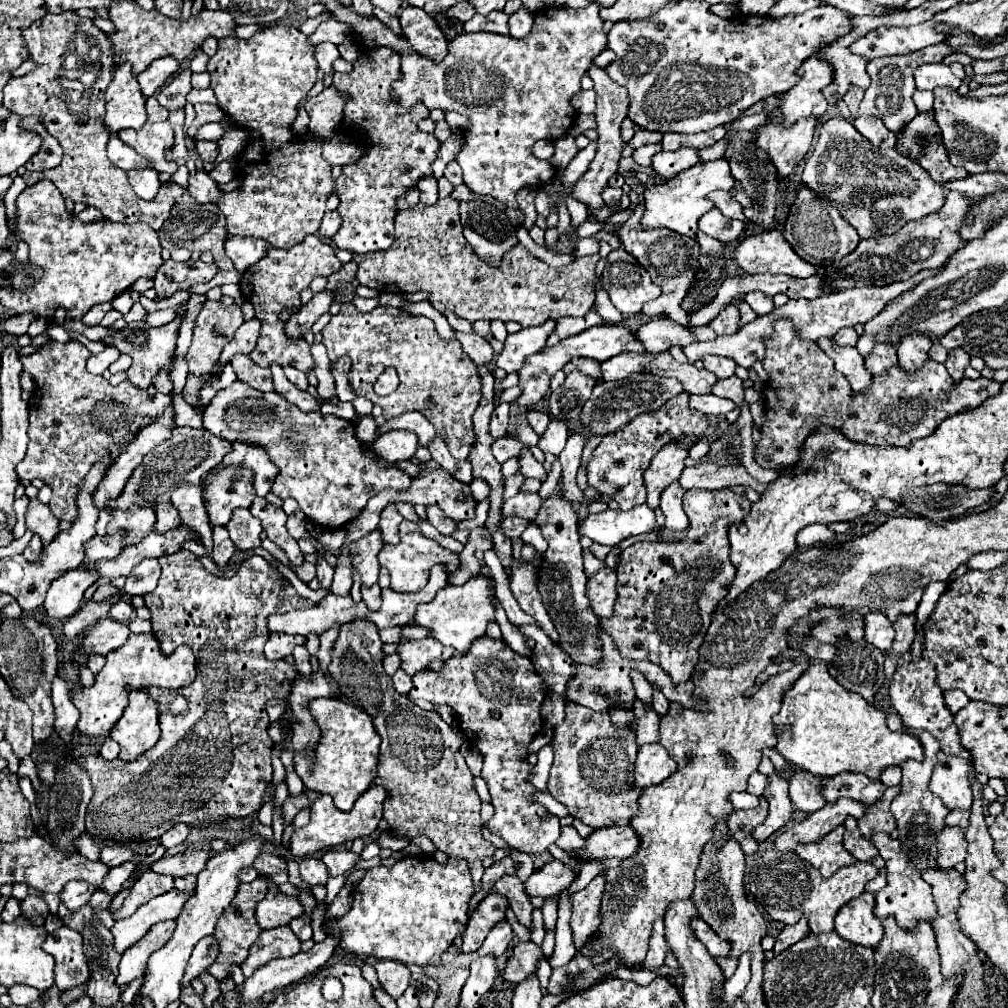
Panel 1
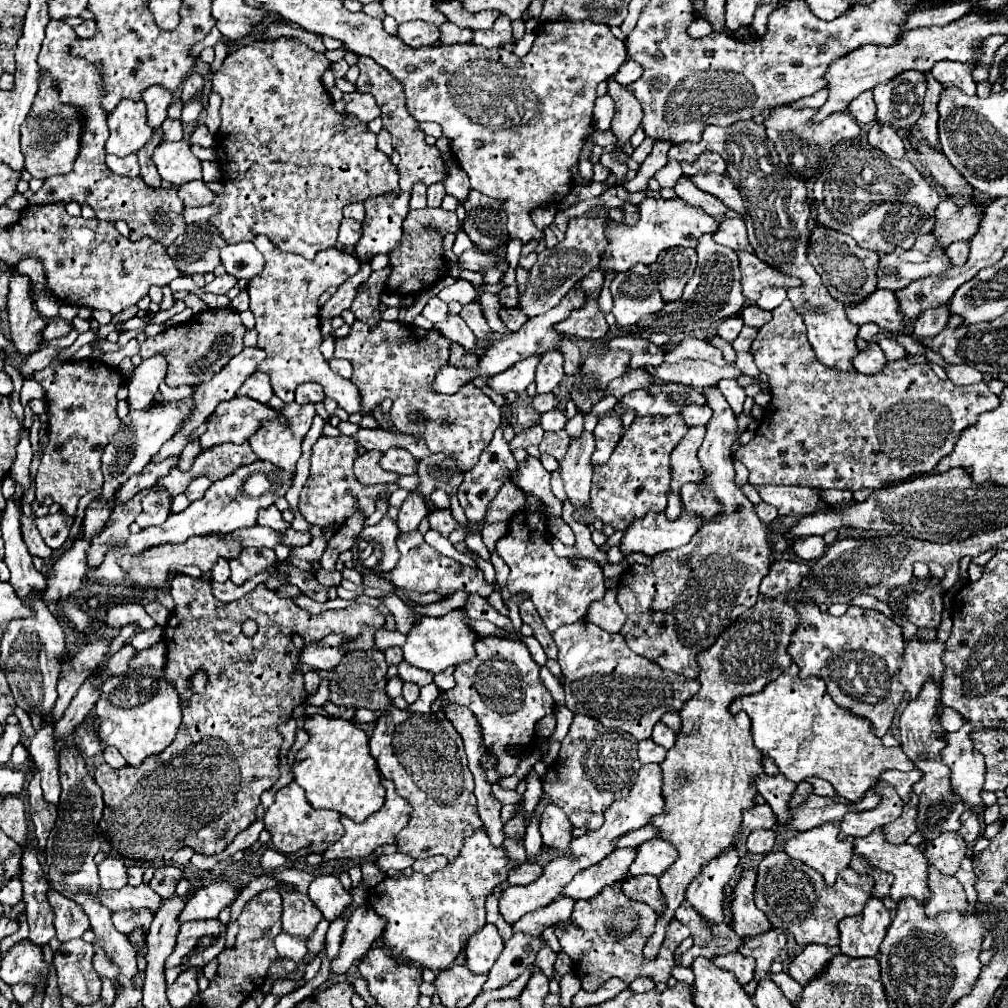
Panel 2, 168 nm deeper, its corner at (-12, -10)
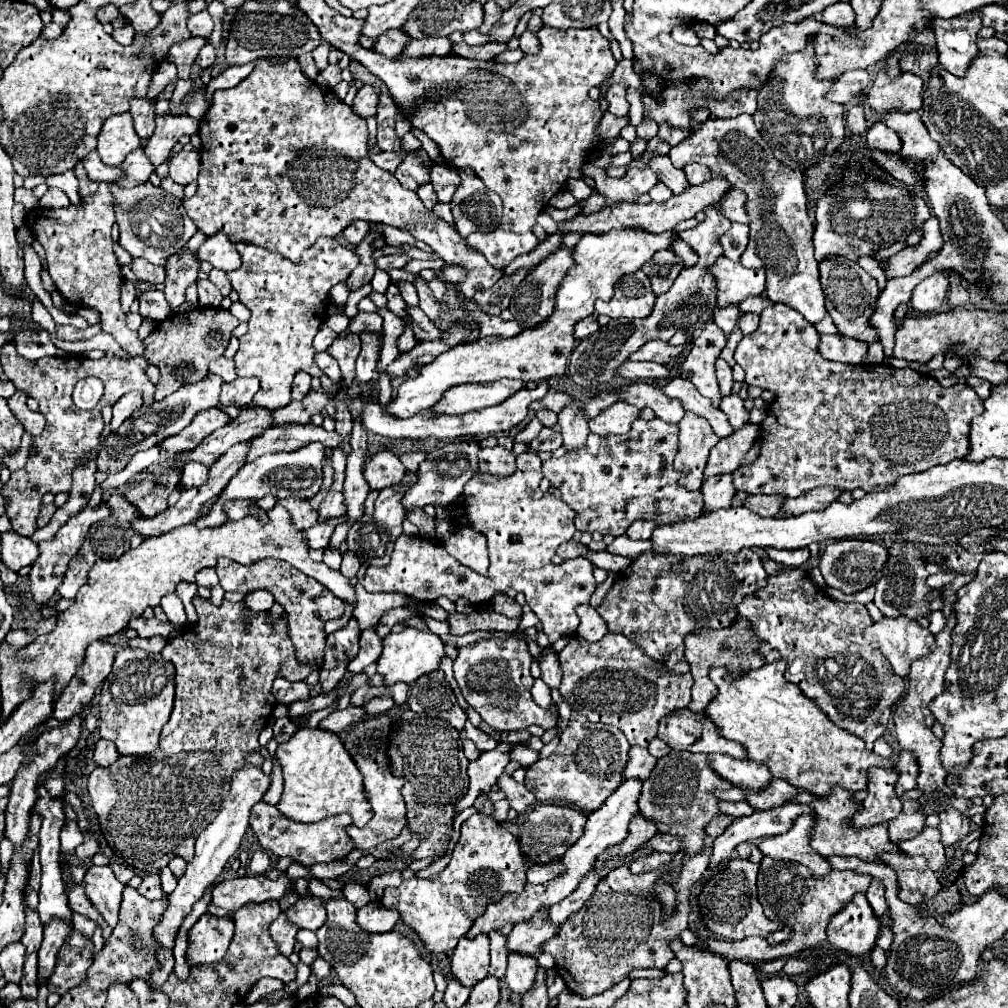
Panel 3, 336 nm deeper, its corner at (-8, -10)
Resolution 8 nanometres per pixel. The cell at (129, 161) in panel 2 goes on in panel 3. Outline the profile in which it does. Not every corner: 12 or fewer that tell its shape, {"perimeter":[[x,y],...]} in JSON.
{"perimeter":[[98,151],[84,157],[92,181],[118,181],[120,167],[102,163]]}

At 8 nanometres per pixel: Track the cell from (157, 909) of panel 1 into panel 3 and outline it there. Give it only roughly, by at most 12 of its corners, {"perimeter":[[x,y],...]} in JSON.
{"perimeter":[[236,877],[212,887],[210,905],[236,911],[250,901],[278,901],[290,881]]}

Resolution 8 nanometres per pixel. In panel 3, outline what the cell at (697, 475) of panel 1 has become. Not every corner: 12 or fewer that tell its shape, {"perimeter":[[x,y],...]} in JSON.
{"perimeter":[[816,487],[796,499],[786,497],[780,511],[800,515],[824,511],[840,491]]}

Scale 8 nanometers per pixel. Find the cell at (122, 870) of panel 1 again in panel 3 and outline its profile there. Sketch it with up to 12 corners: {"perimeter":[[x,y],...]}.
{"perimeter":[[110,863],[118,881],[128,885],[128,881],[134,877],[134,869]]}

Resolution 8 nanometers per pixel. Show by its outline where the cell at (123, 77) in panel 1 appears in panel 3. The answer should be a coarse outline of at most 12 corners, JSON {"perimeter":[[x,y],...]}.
{"perimeter":[[130,111],[104,121],[96,147],[120,165],[142,147]]}

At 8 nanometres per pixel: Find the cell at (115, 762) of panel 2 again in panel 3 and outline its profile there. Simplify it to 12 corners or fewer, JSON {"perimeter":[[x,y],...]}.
{"perimeter":[[112,741],[96,743],[94,761],[110,767],[120,755]]}

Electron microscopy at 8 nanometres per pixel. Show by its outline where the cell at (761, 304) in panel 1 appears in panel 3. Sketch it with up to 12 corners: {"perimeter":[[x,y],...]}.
{"perimeter":[[742,313],[738,327],[744,335],[758,327],[756,313]]}

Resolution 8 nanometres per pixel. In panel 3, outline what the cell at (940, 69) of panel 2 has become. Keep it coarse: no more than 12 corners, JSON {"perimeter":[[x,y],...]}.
{"perimeter":[[980,17],[934,19],[940,65],[964,77]]}

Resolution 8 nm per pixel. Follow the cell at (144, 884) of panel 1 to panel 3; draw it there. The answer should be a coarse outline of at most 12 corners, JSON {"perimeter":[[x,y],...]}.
{"perimeter":[[92,865],[88,899],[115,927],[124,885],[112,867]]}

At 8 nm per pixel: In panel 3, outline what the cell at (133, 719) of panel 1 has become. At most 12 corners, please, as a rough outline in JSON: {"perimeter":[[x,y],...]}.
{"perimeter":[[120,649],[98,733],[120,755],[158,749],[174,667]]}

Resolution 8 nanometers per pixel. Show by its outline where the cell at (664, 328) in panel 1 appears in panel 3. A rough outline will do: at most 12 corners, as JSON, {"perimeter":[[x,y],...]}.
{"perimeter":[[716,359],[720,393],[728,395],[732,389],[732,369],[724,359]]}

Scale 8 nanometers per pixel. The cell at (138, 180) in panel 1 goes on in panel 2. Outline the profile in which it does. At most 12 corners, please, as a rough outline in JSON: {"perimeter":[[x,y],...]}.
{"perimeter":[[162,129],[154,131],[154,139],[138,151],[140,177],[150,187],[160,187],[162,179],[154,167],[154,147],[164,141]]}

